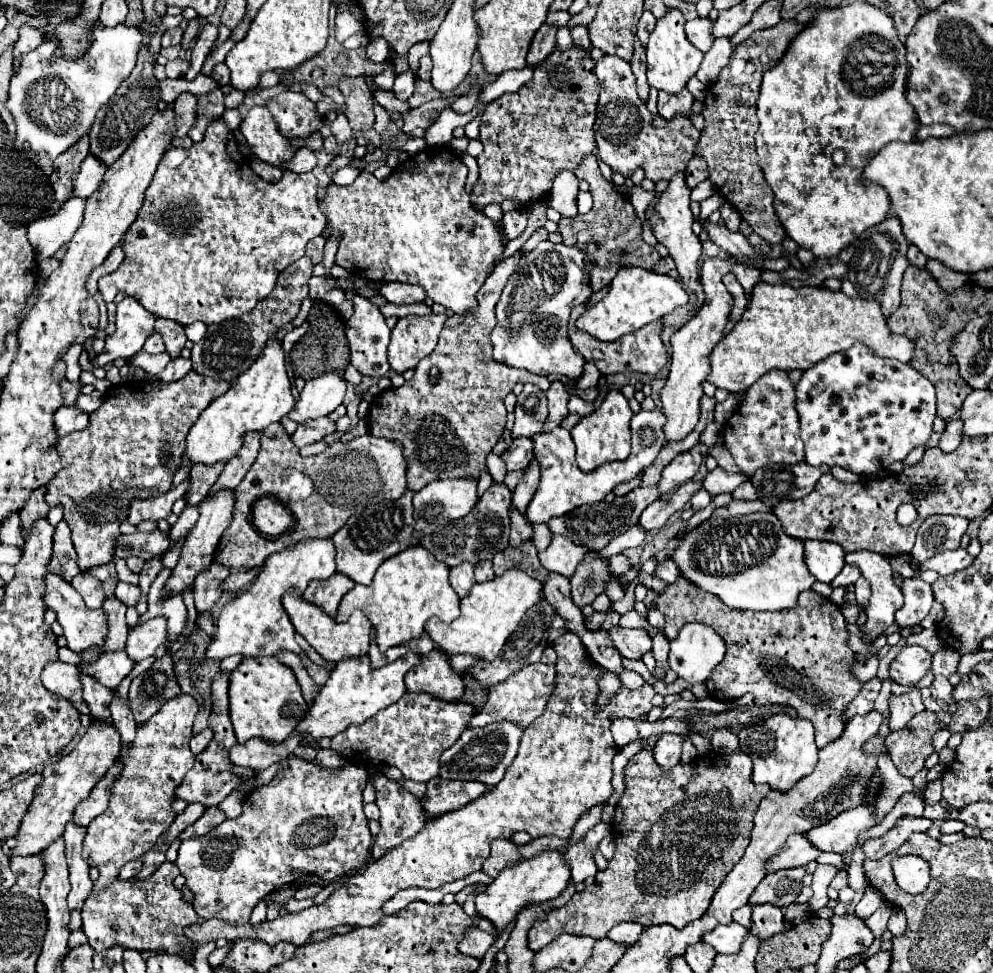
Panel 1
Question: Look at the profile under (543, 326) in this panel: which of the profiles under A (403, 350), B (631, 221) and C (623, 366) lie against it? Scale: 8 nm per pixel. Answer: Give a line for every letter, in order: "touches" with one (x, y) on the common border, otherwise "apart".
A: apart
B: touches (584, 260)
C: touches (570, 339)

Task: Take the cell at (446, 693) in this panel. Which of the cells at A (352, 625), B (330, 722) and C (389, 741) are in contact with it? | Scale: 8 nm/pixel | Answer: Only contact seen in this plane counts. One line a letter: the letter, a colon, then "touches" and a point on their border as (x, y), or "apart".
A: apart
B: touches (407, 672)
C: touches (431, 695)

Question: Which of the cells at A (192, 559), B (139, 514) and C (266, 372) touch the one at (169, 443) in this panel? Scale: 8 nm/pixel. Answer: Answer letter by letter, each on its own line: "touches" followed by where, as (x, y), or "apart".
A: apart
B: touches (145, 499)
C: touches (198, 417)

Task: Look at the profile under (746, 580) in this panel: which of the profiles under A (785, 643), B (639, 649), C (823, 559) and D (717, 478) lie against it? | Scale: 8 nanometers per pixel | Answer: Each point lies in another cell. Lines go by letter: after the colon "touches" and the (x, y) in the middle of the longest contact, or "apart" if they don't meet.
A: touches (739, 608)
B: apart
C: touches (804, 561)
D: apart

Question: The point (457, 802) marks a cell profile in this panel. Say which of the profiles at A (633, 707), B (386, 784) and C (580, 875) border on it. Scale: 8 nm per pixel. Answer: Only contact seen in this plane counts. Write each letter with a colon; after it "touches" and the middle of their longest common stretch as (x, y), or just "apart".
A: touches (458, 808)
B: touches (423, 809)
C: apart

